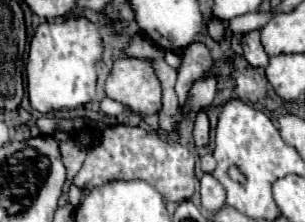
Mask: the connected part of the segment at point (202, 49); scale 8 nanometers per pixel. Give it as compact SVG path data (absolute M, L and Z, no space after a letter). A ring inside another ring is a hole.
M191 43L185 53L183 53L183 63L177 73L177 83L175 91L179 97L179 105L185 103L187 91L191 83L203 75L207 75L214 67L215 62L212 60L210 53L203 43Z

